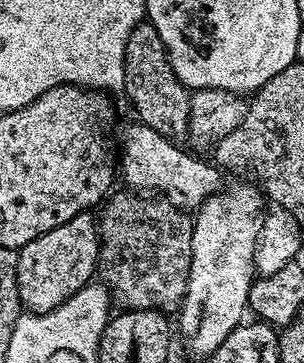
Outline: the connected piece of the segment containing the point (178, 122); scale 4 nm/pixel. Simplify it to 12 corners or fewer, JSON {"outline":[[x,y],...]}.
{"outline":[[149,22],[128,34],[124,95],[171,138],[190,127],[191,89]]}

